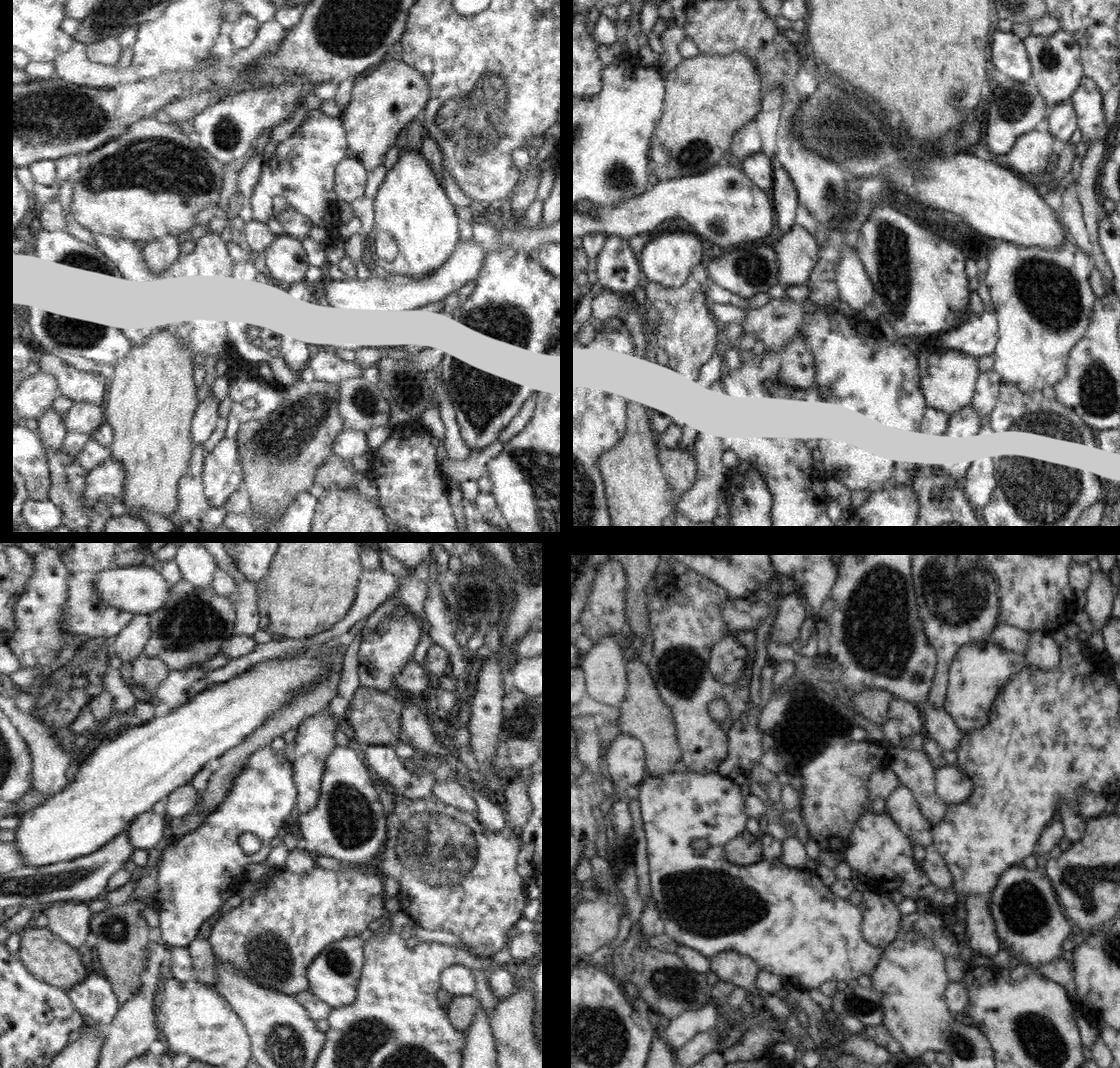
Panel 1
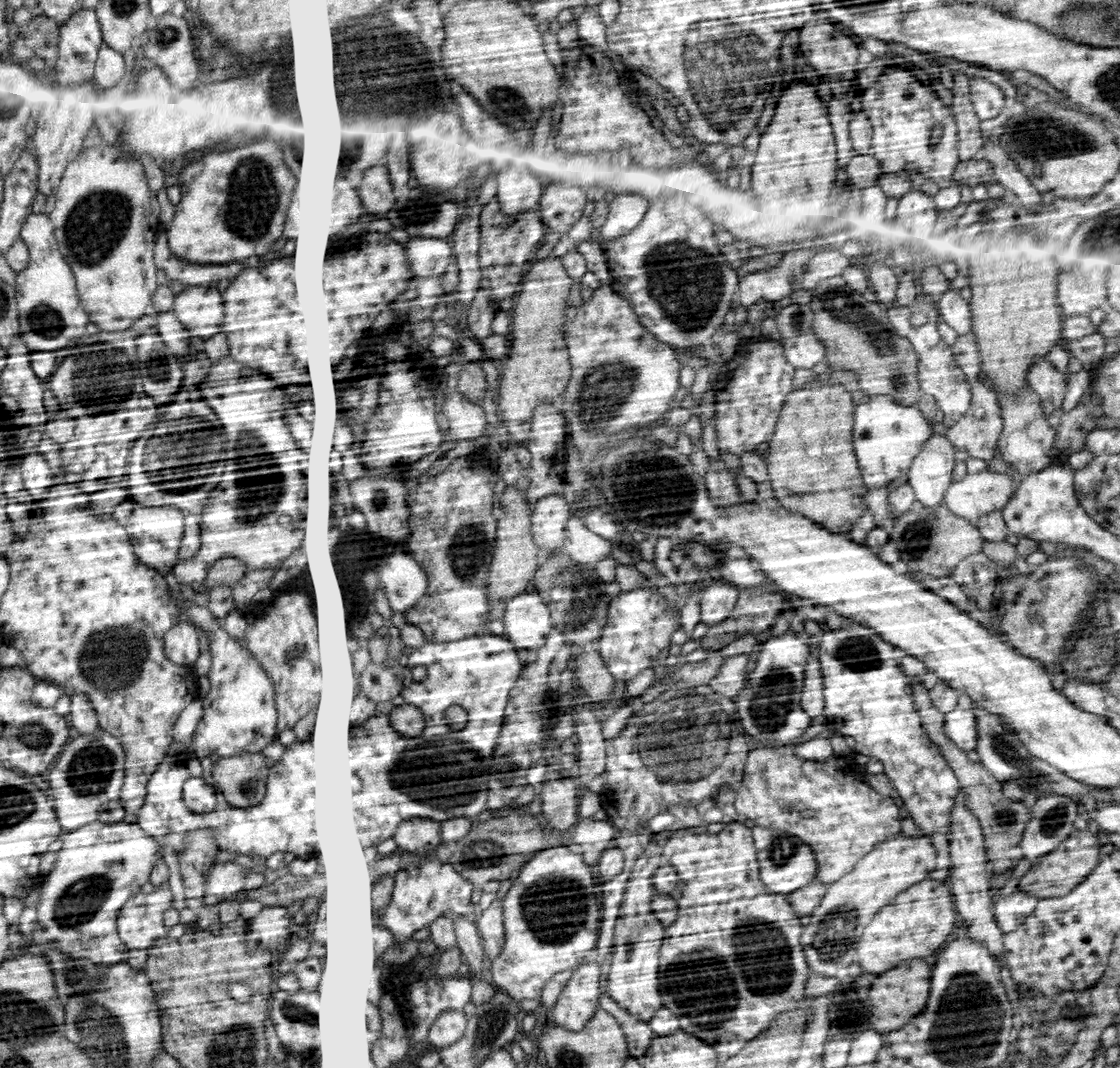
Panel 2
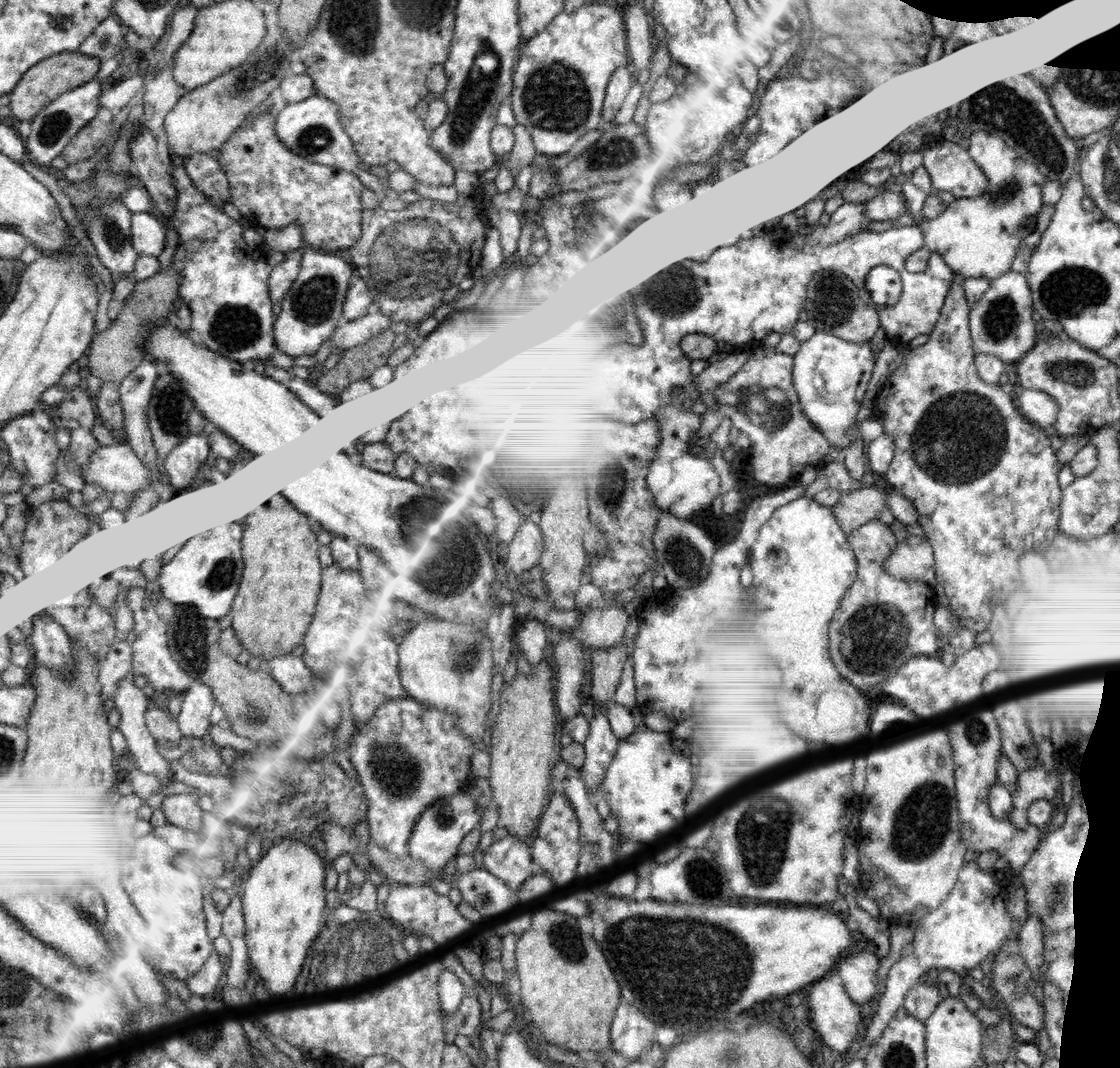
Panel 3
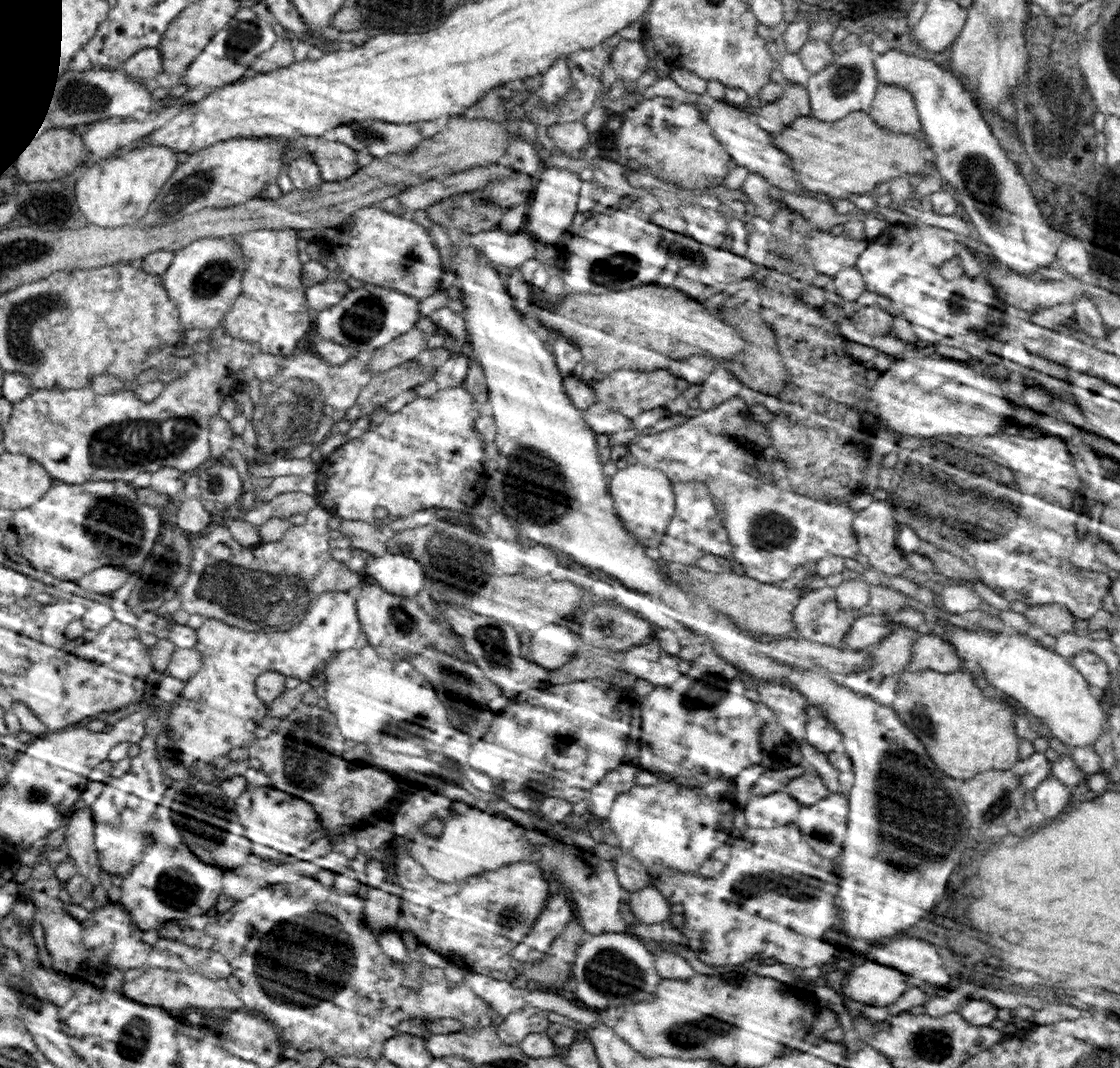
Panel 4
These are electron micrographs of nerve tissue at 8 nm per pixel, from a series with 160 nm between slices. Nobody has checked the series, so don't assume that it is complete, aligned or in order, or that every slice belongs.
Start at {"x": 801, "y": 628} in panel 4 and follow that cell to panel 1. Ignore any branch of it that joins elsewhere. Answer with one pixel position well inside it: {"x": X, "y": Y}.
{"x": 615, "y": 268}

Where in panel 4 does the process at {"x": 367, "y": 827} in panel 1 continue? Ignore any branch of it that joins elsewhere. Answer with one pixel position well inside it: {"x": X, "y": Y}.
{"x": 369, "y": 318}

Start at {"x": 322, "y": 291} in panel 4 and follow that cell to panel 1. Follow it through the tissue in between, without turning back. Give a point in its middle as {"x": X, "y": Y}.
{"x": 316, "y": 741}

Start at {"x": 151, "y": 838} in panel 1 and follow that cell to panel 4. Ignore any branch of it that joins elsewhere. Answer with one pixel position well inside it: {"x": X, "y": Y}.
{"x": 336, "y": 163}

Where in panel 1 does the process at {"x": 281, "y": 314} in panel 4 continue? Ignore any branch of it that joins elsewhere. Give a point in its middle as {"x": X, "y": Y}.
{"x": 276, "y": 936}

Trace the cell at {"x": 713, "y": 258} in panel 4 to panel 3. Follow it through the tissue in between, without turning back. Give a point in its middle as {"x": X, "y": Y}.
{"x": 198, "y": 701}

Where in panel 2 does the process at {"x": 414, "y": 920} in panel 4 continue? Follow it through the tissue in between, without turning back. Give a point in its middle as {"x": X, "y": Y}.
{"x": 157, "y": 478}

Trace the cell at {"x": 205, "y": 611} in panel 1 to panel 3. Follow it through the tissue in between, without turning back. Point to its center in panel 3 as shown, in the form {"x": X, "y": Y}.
{"x": 170, "y": 410}

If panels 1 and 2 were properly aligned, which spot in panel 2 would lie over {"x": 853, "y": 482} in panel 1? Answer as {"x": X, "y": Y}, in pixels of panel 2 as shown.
{"x": 287, "y": 382}

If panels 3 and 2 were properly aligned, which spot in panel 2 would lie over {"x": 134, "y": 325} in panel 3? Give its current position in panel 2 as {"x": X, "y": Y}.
{"x": 951, "y": 636}

